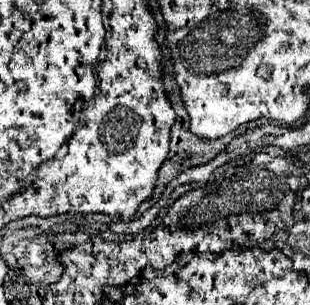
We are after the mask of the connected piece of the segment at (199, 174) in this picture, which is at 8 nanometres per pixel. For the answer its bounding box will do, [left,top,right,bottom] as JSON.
[174,151,226,183]

